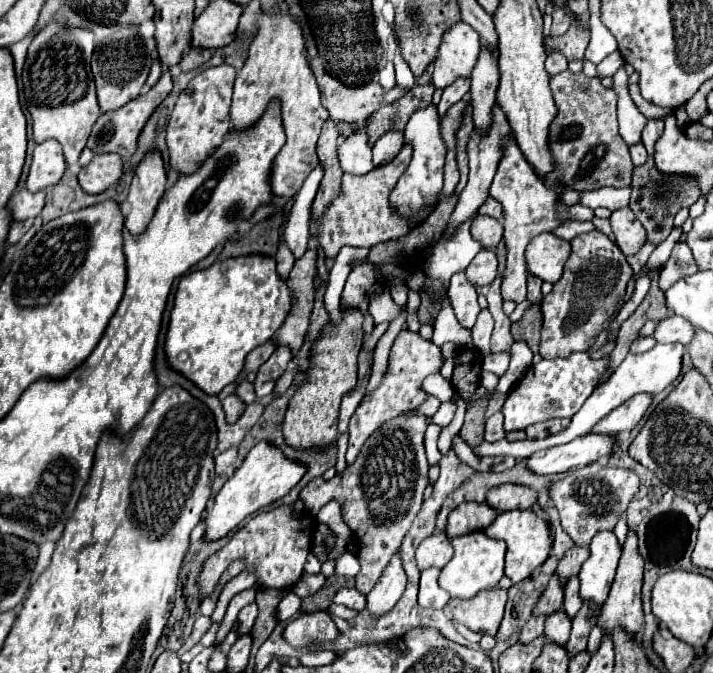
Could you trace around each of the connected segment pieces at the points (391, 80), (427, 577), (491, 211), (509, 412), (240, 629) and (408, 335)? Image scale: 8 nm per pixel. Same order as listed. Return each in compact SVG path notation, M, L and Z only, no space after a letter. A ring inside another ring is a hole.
M387 62L385 64L385 70L381 70L381 74L379 74L379 84L383 86L383 88L391 88L391 86L395 86L395 70L393 70L393 62Z
M439 568L421 570L421 582L419 582L419 606L423 608L443 608L449 602L449 594L437 584Z
M487 198L485 200L485 204L479 208L479 214L485 214L485 216L491 216L491 218L495 218L495 220L503 220L503 208L501 208L501 204L495 200L495 198Z
M577 352L569 358L555 358L555 360L541 360L527 374L519 380L519 384L511 390L503 404L505 416L505 432L525 430L535 422L543 422L549 418L571 418L595 390L597 382L601 380L607 368L607 356L601 360L591 360L589 352Z
M247 604L245 608L241 608L239 612L239 626L237 626L237 636L243 636L243 634L249 634L253 624L255 624L255 618L257 618L257 604Z
M401 330L401 334L397 336L397 340L391 348L389 368L387 368L387 374L385 374L381 386L371 396L367 396L359 404L355 414L351 416L347 464L355 462L357 454L361 452L361 446L379 426L383 426L389 418L395 418L405 410L417 408L427 398L427 394L421 390L421 382L425 380L425 376L439 372L441 364L443 364L441 362L441 350L435 344L427 344L427 340L423 340L419 334L413 334L409 330Z

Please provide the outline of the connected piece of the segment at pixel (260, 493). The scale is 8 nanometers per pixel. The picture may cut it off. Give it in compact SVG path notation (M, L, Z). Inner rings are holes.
M259 442L257 446L251 448L251 452L243 460L243 464L235 470L235 474L219 490L219 494L213 500L213 506L207 508L207 514L203 520L205 522L203 538L207 542L215 542L215 540L227 536L247 516L281 500L303 478L305 472L307 472L307 468L303 464L287 460L279 448L275 448L267 442Z

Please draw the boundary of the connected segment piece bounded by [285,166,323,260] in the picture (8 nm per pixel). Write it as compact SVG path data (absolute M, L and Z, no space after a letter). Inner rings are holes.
M317 166L307 176L305 184L301 186L299 194L295 196L291 218L289 218L289 224L287 224L287 230L285 230L285 240L287 240L287 246L293 252L295 260L299 260L305 254L307 244L309 244L309 208L313 204L319 182L323 178L321 174L323 174L323 168Z

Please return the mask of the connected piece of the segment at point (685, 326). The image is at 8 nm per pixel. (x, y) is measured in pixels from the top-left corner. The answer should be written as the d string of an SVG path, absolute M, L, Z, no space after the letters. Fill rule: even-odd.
M671 316L671 318L665 318L665 320L659 322L653 338L657 342L681 342L681 344L687 346L693 340L695 330L697 328L687 318Z

